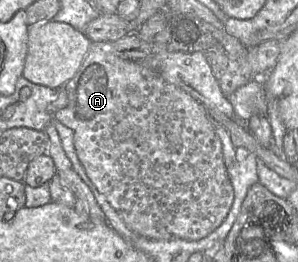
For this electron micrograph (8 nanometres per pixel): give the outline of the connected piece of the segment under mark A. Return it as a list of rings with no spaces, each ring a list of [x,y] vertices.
[[[106,42],[90,44],[80,68],[65,84],[64,89],[67,92],[68,104],[54,114],[54,119],[73,131],[75,150],[87,176],[130,230],[154,240],[178,238],[196,241],[207,237],[223,223],[234,200],[234,189],[224,163],[222,142],[216,133],[216,128],[208,119],[207,109],[202,103],[184,90],[167,82],[159,73],[140,61],[120,58],[112,51],[111,44]]]

